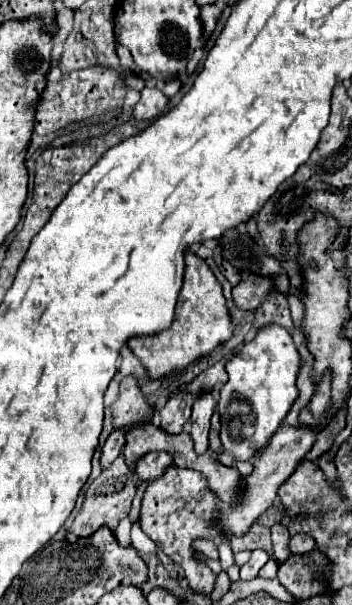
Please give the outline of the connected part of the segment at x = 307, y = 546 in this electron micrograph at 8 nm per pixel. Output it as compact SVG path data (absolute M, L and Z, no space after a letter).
M300 533L300 535L290 537L290 551L292 553L308 553L308 551L314 551L314 547L316 547L316 543L310 535Z

